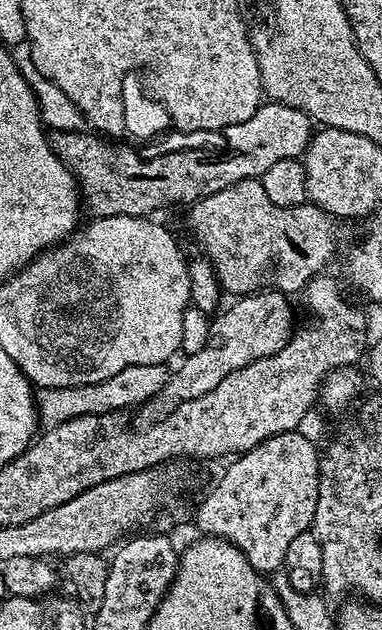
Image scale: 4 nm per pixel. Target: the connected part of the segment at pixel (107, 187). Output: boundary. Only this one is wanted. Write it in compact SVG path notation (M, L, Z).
M275 101L261 102L260 107L250 117L250 121L242 121L238 125L225 127L222 132L224 143L228 146L225 155L211 155L208 151L168 151L165 155L156 155L152 160L143 159L132 151L124 151L119 155L111 147L109 140L97 134L88 135L83 131L53 131L50 135L52 152L72 170L80 188L80 198L87 214L92 219L114 217L115 215L143 215L151 216L152 211L160 211L163 207L172 207L175 203L191 205L202 197L210 197L210 193L218 193L218 189L230 189L238 181L260 179L268 169L273 168L283 159L297 159L303 156L308 142L314 134L314 120L307 111L299 111L285 103Z

